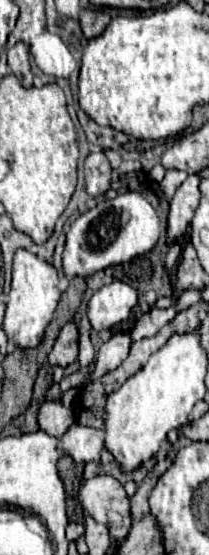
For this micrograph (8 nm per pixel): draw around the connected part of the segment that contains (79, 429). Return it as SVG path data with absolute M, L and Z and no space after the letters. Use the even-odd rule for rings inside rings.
M72 424L60 438L60 448L76 462L100 460L100 452L104 448L104 430Z

